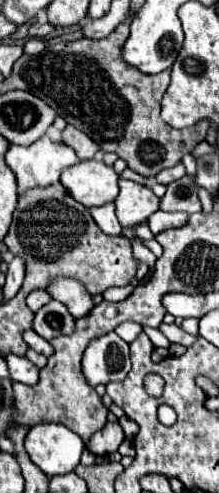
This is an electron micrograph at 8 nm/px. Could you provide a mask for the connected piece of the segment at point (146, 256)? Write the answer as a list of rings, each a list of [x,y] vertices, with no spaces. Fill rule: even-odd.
[[[137,239],[133,241],[133,255],[135,255],[135,259],[139,262],[136,276],[131,281],[131,285],[135,287],[135,285],[140,285],[151,269],[153,269],[157,257],[147,247],[143,247]]]

